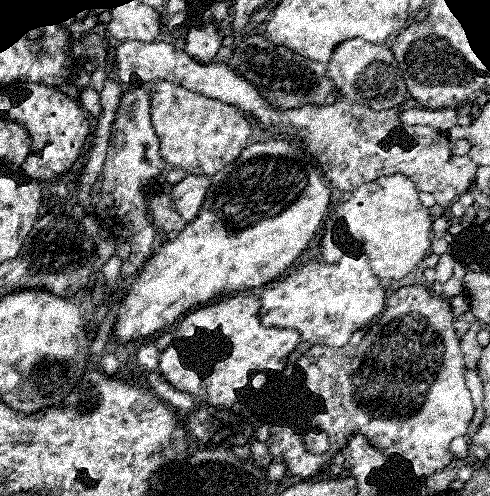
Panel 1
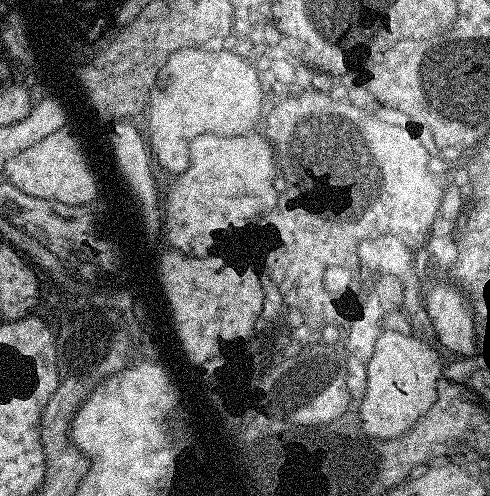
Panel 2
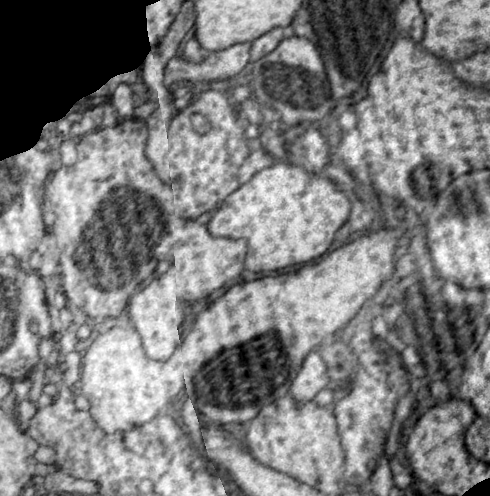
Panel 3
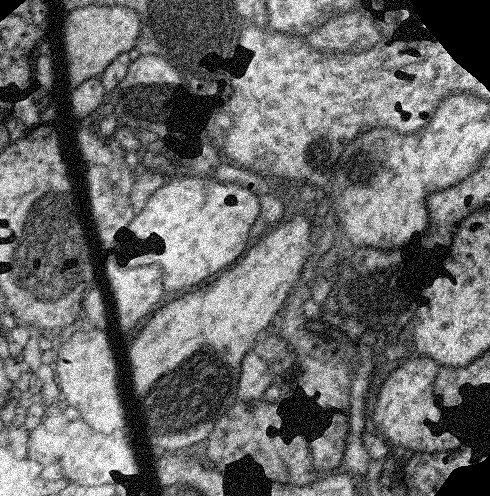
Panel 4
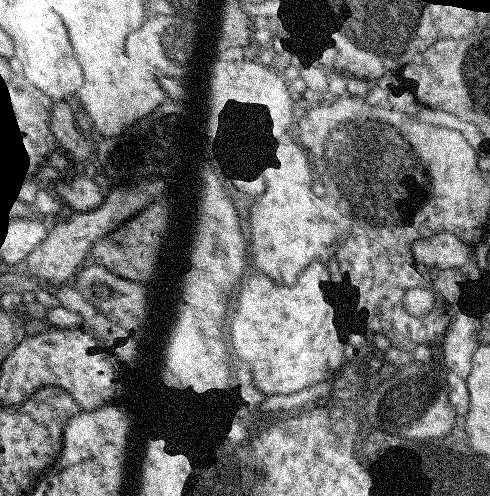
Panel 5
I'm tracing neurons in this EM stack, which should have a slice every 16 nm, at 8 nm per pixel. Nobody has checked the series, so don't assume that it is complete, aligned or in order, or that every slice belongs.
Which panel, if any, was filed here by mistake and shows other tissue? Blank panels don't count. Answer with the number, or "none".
none

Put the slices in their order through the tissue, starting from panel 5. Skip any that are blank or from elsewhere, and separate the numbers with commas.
5, 2, 1, 4, 3

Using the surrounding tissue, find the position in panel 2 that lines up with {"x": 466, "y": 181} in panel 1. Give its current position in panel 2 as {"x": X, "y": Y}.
{"x": 226, "y": 1}

